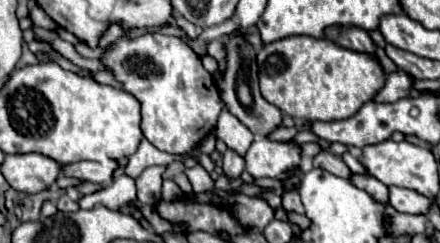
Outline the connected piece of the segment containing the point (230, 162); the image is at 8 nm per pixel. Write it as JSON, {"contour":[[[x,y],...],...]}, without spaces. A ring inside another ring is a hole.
{"contour":[[[226,151],[224,159],[222,159],[222,171],[228,179],[238,179],[244,171],[244,159],[240,155],[236,155],[234,151]]]}

